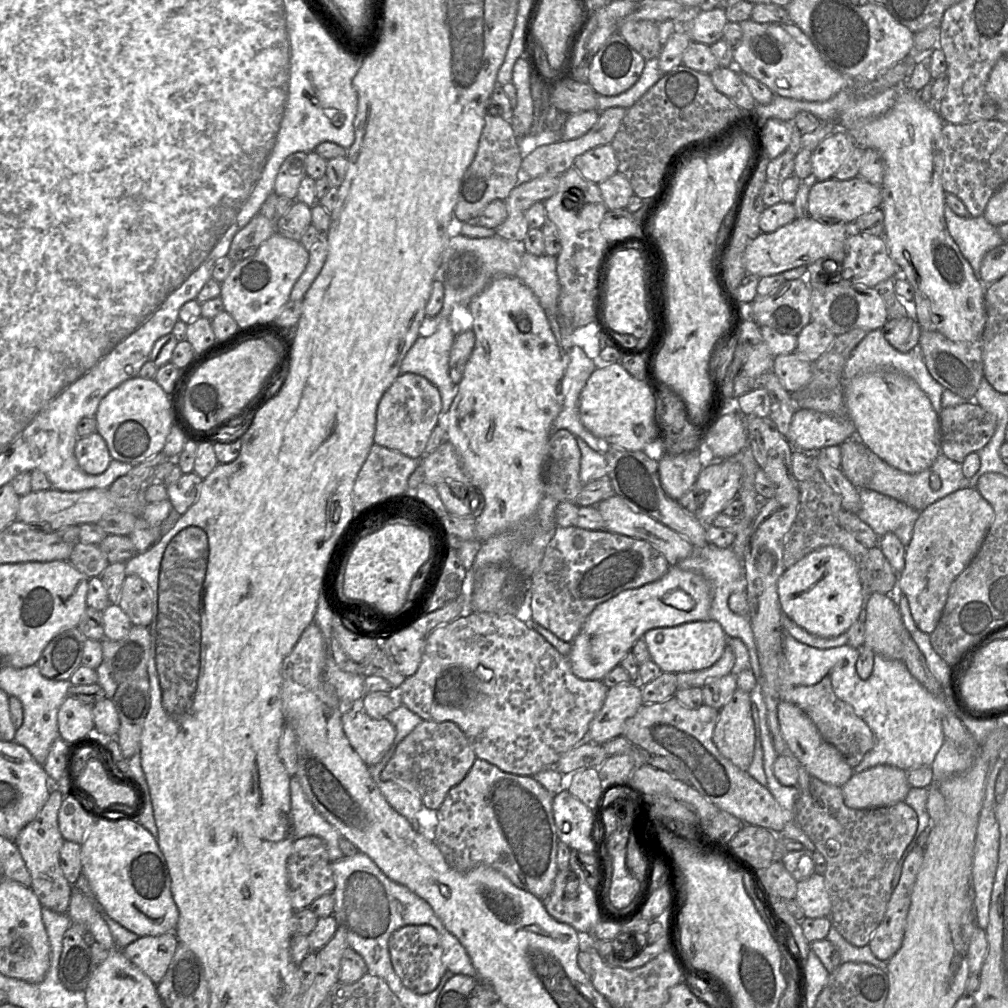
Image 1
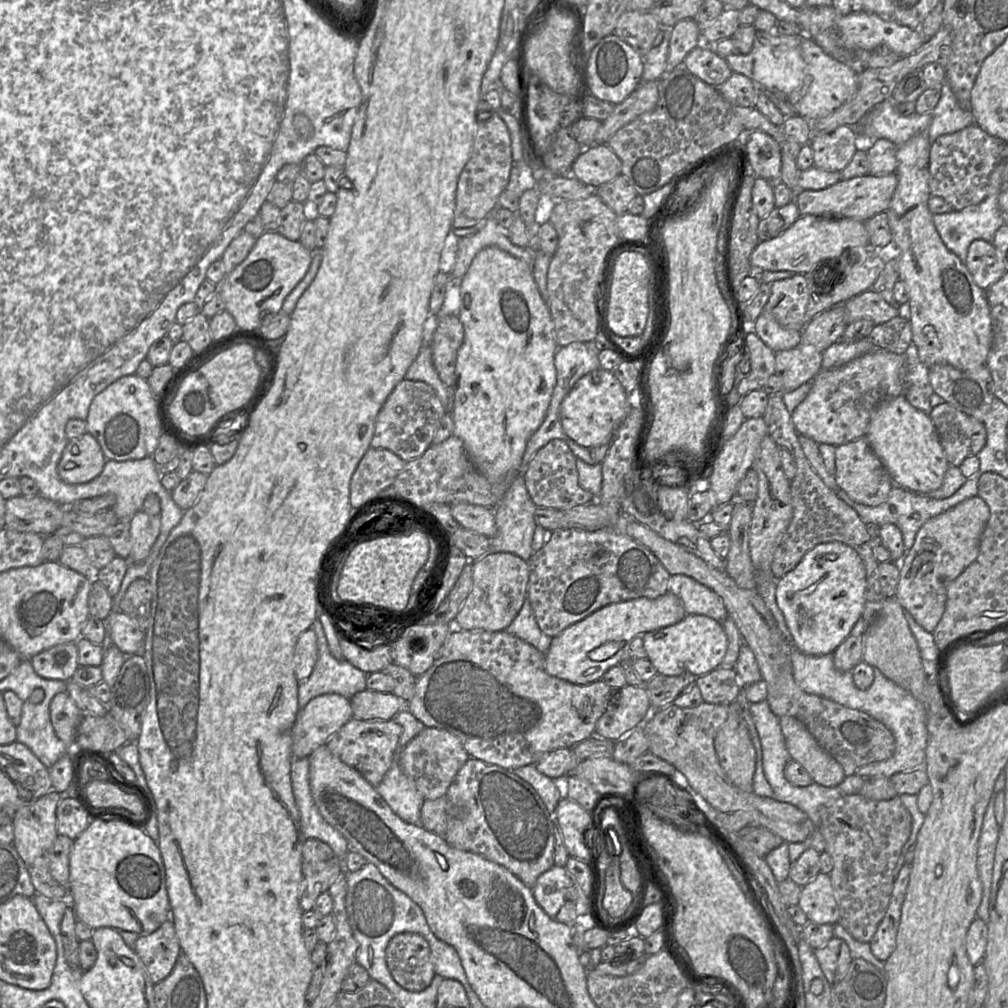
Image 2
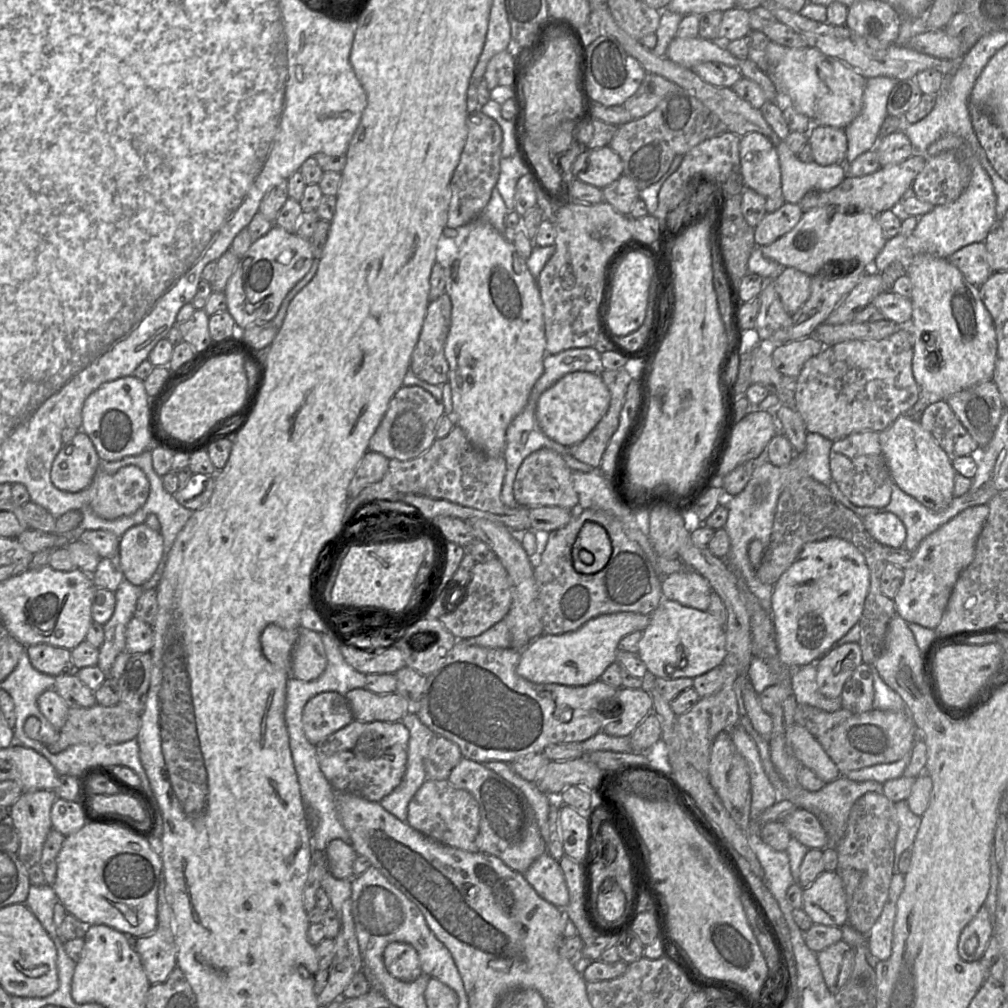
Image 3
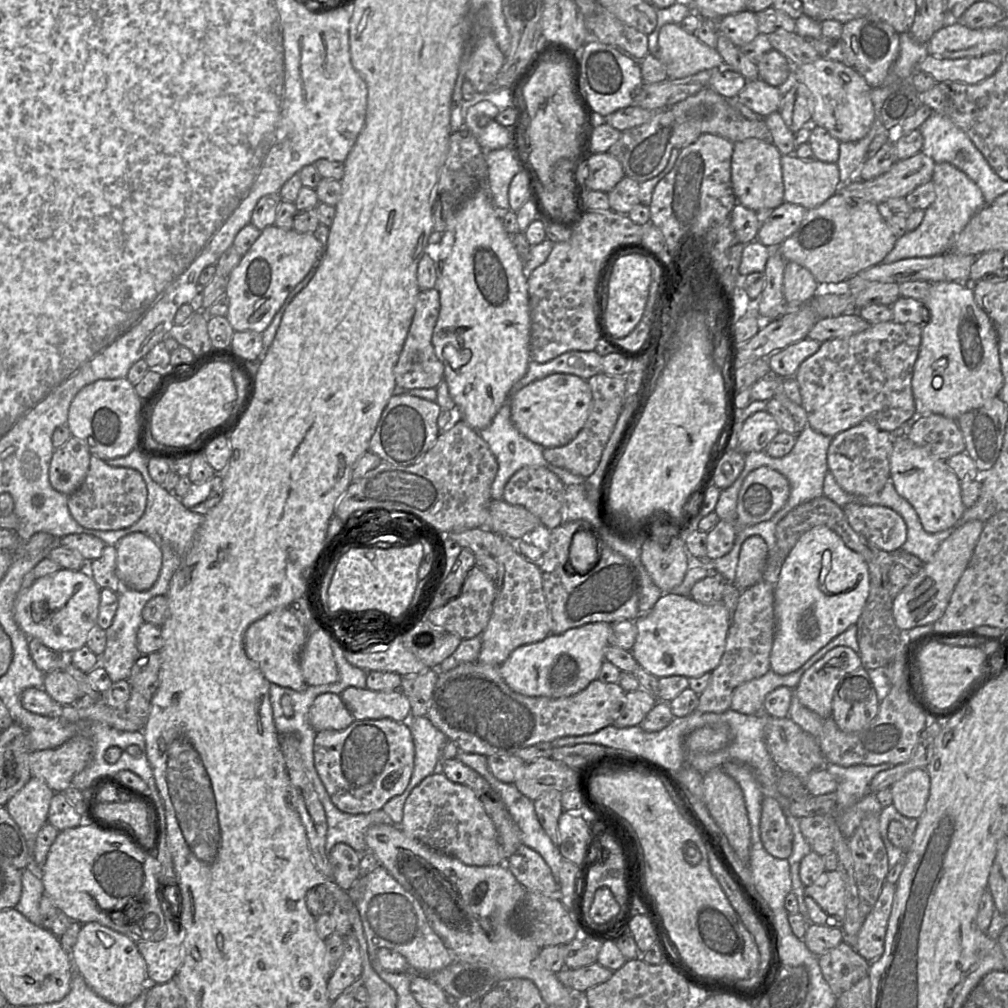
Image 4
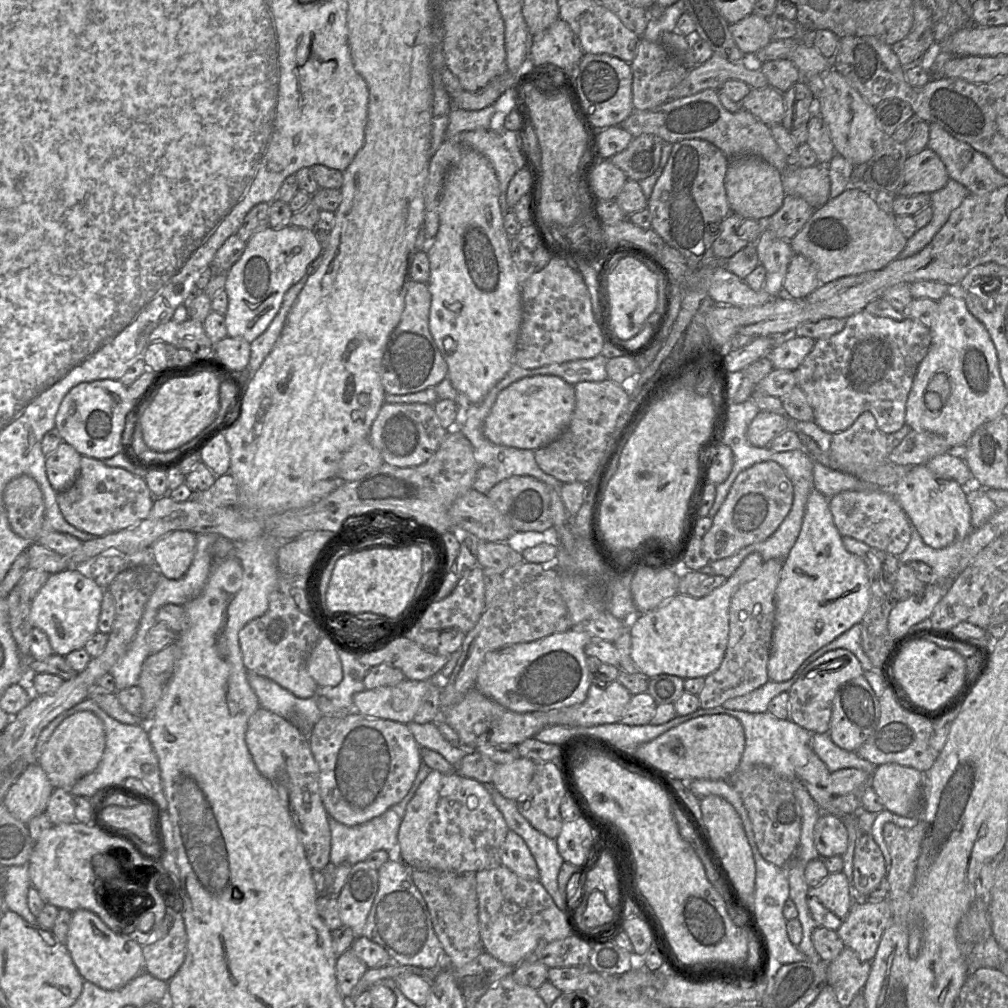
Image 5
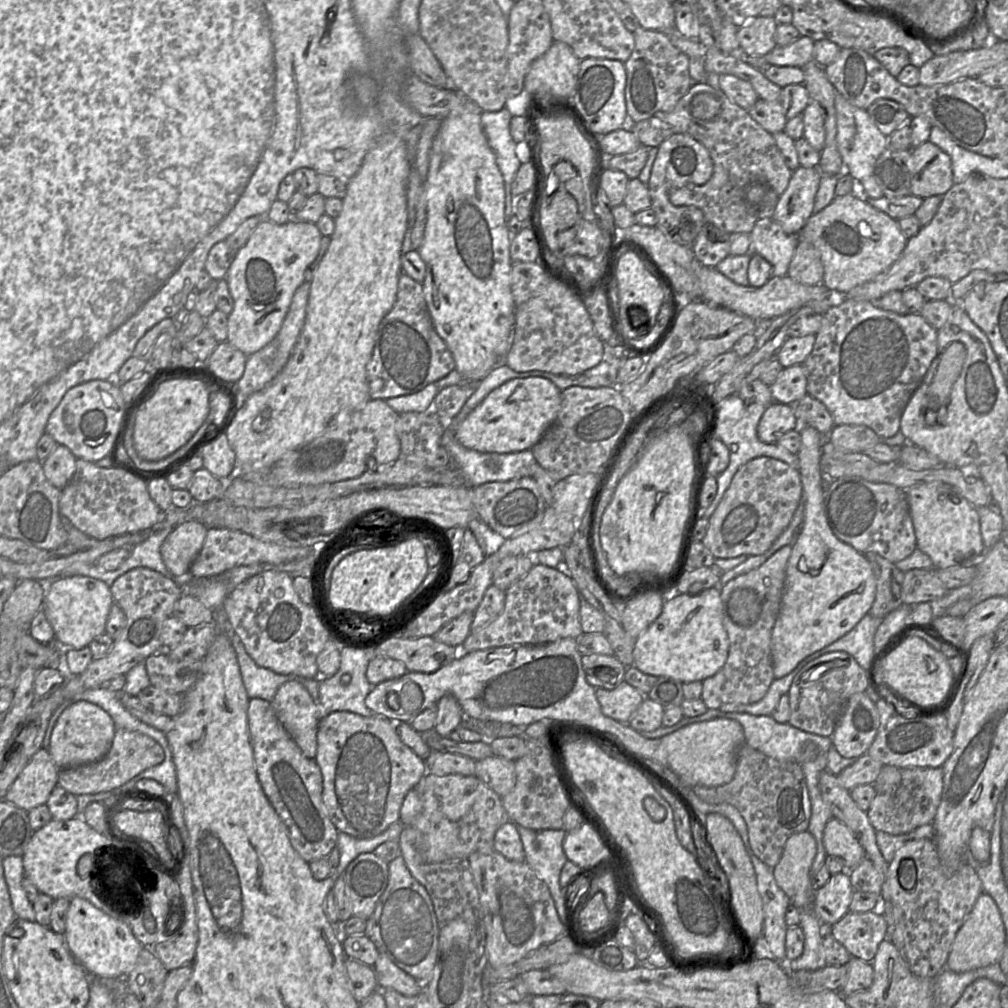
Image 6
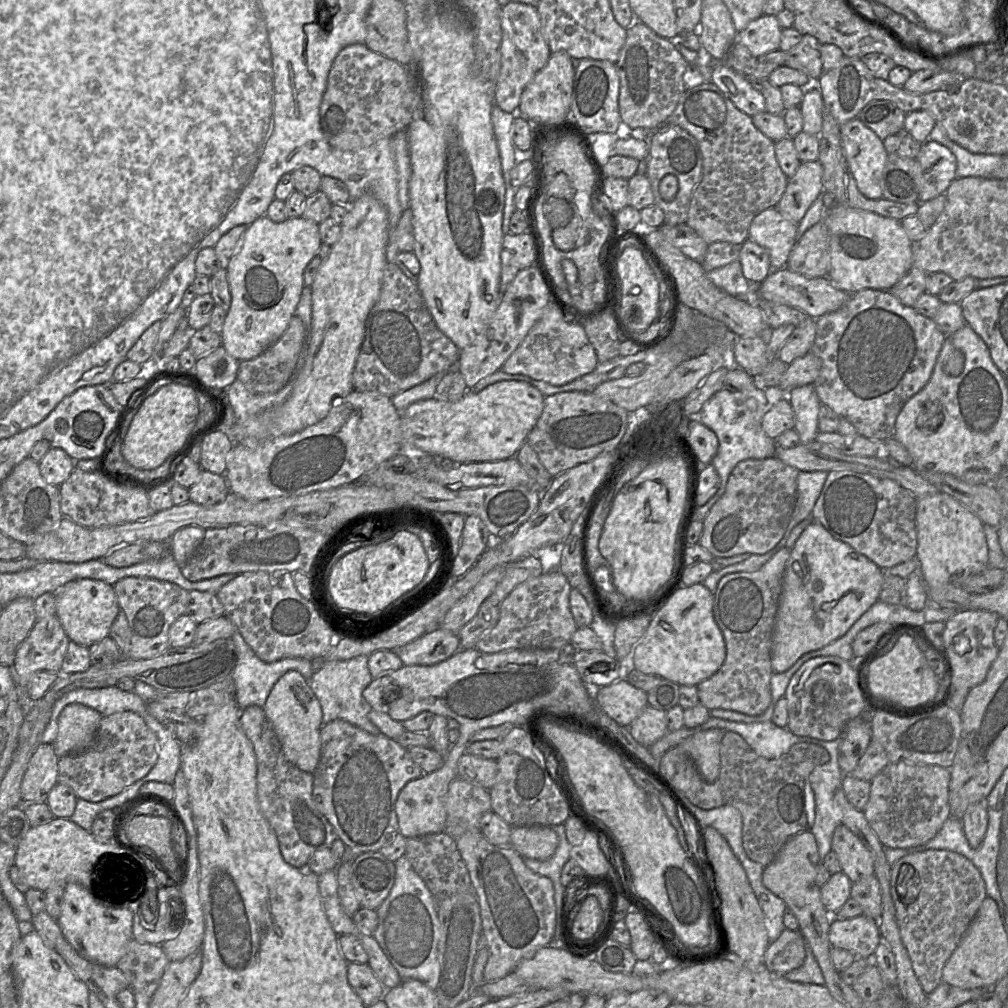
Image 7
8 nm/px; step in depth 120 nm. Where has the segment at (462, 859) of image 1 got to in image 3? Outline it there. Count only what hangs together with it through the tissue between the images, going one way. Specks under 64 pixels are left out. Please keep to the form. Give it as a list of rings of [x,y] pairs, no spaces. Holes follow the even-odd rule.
[[[464,757],[452,769],[448,782],[455,788],[468,791],[479,805],[480,826],[476,837],[479,852],[500,858],[511,869],[522,874],[538,857],[547,852],[533,808],[515,785],[486,768],[484,764]]]

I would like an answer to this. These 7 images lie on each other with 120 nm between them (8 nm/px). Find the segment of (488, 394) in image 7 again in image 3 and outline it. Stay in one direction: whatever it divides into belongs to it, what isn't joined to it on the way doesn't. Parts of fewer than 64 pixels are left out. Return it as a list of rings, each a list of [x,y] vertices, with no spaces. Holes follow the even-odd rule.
[[[576,371],[564,375],[539,397],[536,418],[550,439],[564,446],[573,446],[586,438],[606,414],[611,395],[600,374]]]

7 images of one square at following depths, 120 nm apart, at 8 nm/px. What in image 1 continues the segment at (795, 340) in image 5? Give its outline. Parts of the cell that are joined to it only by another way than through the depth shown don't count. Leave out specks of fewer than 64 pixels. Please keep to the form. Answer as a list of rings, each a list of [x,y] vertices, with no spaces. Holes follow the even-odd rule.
[[[796,353],[775,356],[772,371],[783,387],[793,393],[802,389],[812,377],[812,363],[801,360]]]

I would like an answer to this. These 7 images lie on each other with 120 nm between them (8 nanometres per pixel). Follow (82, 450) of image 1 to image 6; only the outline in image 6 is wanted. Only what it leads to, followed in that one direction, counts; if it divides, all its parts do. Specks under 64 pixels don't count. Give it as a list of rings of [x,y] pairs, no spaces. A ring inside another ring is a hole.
[[[57,445],[54,451],[42,461],[46,479],[56,488],[63,489],[76,470],[76,457],[64,445]]]

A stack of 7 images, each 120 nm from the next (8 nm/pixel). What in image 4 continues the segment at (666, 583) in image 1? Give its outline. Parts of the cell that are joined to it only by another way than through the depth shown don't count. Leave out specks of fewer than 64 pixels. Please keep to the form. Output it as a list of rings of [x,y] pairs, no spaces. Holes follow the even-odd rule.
[[[608,622],[589,623],[562,634],[550,634],[542,641],[516,648],[499,666],[499,672],[513,691],[524,696],[561,698],[575,695],[597,680],[611,634],[612,624]]]

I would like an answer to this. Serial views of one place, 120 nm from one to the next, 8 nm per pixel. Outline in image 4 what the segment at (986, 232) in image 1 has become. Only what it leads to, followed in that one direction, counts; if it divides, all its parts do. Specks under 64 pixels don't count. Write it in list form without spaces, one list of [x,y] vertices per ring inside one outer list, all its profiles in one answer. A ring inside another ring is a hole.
[[[936,163],[932,181],[936,199],[925,209],[921,224],[916,230],[898,237],[895,246],[880,264],[891,264],[908,258],[932,257],[953,251],[958,235],[970,219],[987,205],[979,186],[952,164]]]

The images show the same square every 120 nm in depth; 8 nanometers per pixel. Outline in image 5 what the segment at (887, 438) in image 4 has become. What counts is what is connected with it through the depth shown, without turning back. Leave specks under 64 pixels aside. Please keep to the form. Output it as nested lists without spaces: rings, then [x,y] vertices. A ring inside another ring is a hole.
[[[865,412],[851,427],[833,434],[830,454],[838,470],[859,475],[889,463],[887,460],[891,450],[887,436],[878,429],[873,415]]]

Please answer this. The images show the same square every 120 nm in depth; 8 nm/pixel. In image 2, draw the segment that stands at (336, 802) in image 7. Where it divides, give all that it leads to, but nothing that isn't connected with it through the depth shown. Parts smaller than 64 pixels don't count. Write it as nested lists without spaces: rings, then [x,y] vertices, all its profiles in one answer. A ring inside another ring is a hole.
[[[352,717],[325,745],[334,756],[357,770],[372,786],[377,787],[392,765],[401,733],[402,727],[394,719],[366,721]]]

